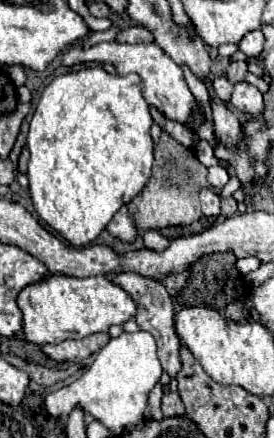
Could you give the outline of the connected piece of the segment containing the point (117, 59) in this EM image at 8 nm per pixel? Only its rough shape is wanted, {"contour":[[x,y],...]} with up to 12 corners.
{"contour":[[156,44],[74,46],[62,64],[110,62],[136,72],[144,98],[198,130],[206,114],[182,68]]}

